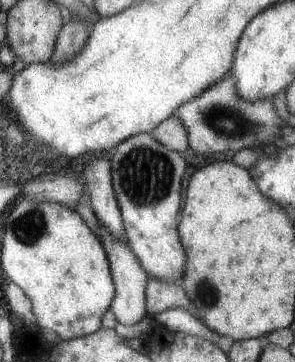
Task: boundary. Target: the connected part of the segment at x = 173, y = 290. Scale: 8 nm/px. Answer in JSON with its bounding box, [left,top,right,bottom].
[145,278,200,320]

